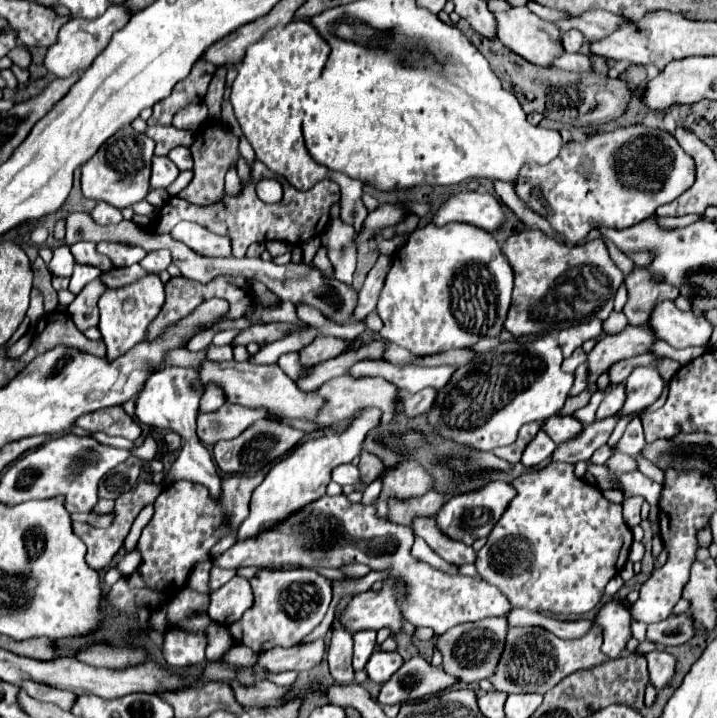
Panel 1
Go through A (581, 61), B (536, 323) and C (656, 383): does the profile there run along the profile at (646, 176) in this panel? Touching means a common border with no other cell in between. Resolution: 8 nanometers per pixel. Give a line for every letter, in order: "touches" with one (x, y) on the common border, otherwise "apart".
A: apart
B: touches (569, 244)
C: apart

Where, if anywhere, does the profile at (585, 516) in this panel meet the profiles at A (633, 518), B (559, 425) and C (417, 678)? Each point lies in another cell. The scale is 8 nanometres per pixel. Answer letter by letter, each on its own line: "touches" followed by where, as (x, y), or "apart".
A: touches (623, 517)
B: apart
C: apart

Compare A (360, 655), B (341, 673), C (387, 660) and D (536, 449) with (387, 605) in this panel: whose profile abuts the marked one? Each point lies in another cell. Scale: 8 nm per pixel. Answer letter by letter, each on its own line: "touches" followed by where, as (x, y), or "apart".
A: touches (364, 629)
B: touches (344, 627)
C: apart
D: apart

